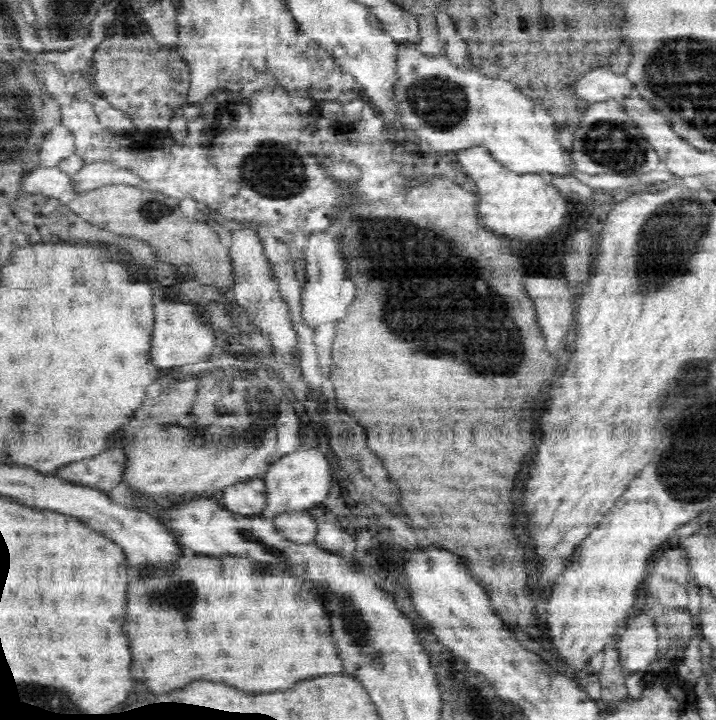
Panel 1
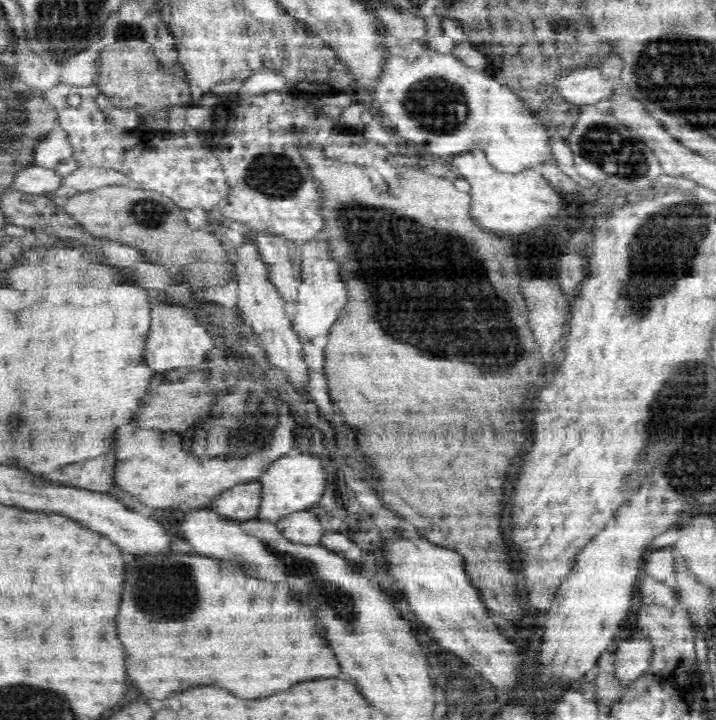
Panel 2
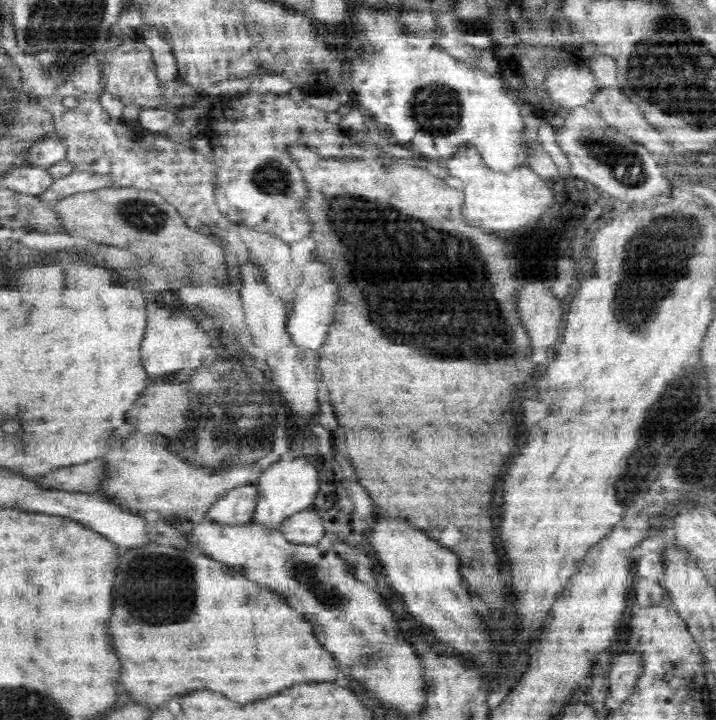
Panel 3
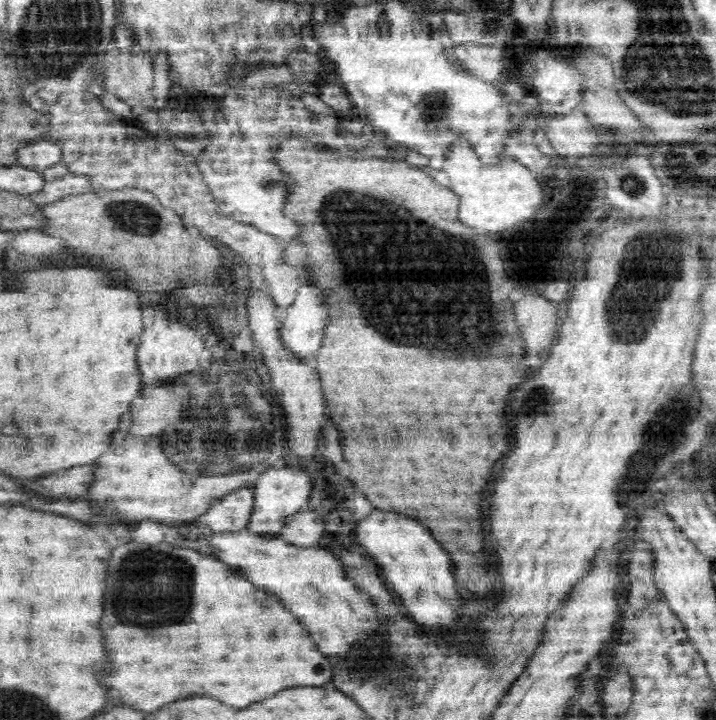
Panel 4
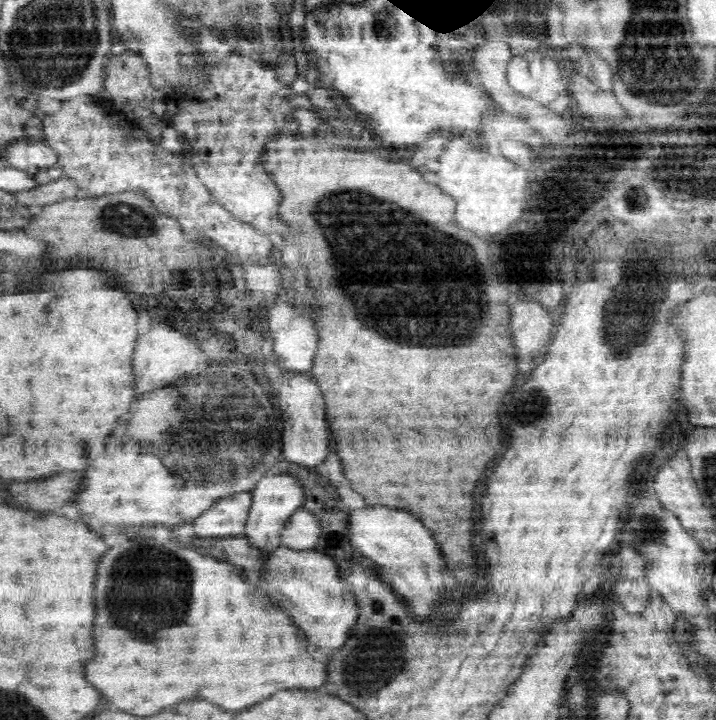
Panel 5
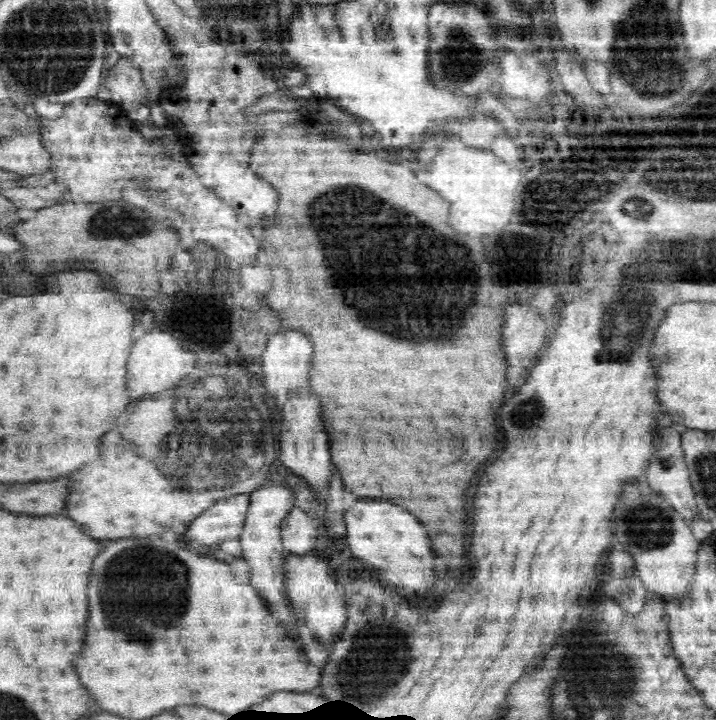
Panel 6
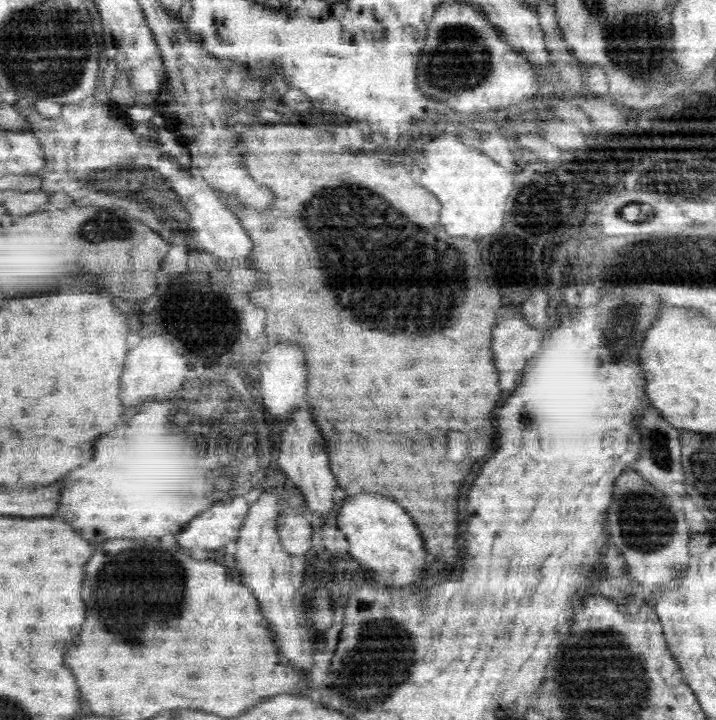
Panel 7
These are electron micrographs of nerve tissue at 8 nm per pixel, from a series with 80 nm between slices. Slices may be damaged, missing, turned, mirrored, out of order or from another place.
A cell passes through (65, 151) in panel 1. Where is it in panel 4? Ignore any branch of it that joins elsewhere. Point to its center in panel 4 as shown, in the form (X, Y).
(43, 154)

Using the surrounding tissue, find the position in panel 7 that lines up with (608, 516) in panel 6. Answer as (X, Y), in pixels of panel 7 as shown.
(608, 516)

